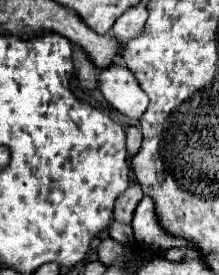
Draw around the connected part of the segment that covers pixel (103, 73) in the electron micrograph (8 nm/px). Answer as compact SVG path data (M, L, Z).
M112 63L100 69L98 79L104 99L114 109L128 115L130 119L140 119L140 115L148 107L148 95L140 89L140 83L126 65Z

